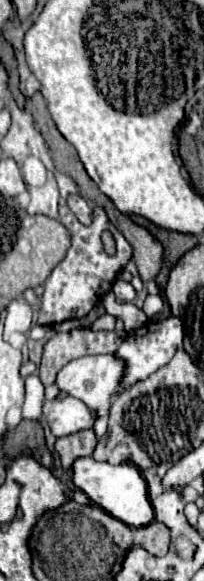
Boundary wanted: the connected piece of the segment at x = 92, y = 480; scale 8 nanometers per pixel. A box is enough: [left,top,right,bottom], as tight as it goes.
[72,457,154,527]

